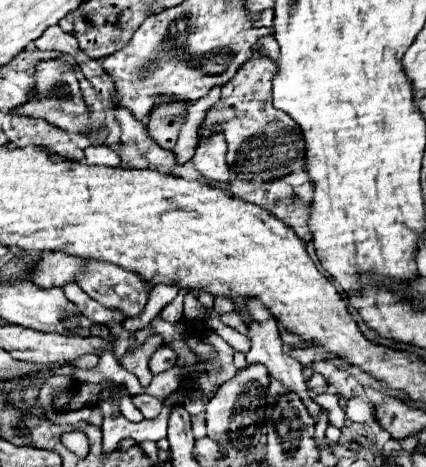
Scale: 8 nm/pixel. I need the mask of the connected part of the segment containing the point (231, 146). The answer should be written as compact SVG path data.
M266 56L250 58L236 76L222 86L220 100L208 110L200 124L200 136L222 132L228 144L226 164L242 180L276 180L290 170L304 166L304 140L300 128L286 114L272 106L272 76L276 64Z

